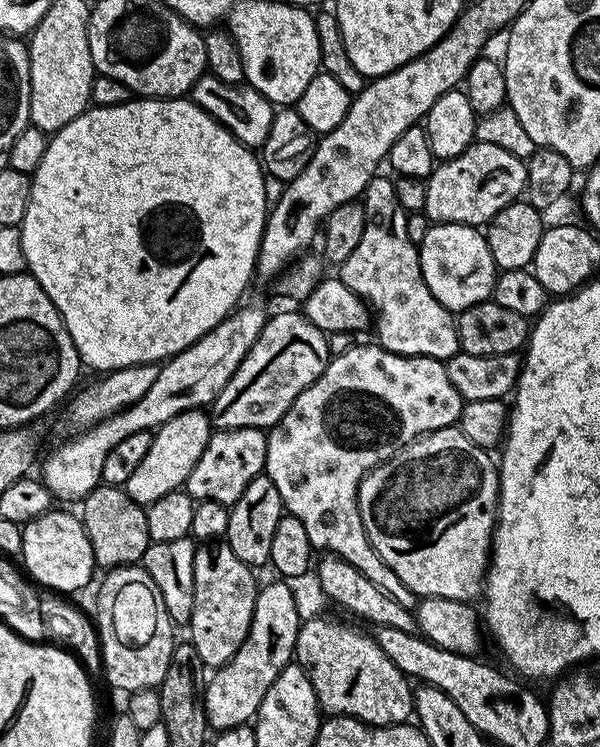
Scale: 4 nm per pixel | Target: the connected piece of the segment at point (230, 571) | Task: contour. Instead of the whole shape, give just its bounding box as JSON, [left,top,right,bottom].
[190,542,258,669]

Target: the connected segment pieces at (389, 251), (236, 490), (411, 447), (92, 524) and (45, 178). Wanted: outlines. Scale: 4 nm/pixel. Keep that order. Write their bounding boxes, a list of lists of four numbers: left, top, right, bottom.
[[338,174,461,362],[186,428,268,505],[358,427,500,602],[82,482,150,570],[19,98,270,374]]

